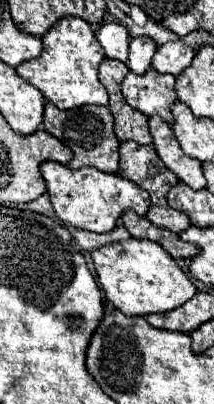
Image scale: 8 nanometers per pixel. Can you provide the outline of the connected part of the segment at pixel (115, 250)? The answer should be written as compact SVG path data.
M129 238L125 242L99 248L91 256L101 290L105 292L107 300L125 316L171 312L177 306L183 306L197 292L193 282L183 274L175 260L159 244L149 240Z

